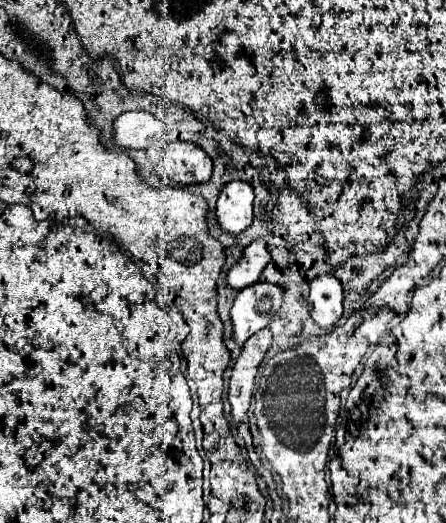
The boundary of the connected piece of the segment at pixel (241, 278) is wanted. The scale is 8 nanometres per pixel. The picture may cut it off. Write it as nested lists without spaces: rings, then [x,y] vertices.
[[[262,240],[252,242],[250,246],[244,248],[242,258],[228,270],[228,276],[226,276],[228,286],[242,290],[242,288],[258,282],[260,272],[266,268],[268,262],[270,262],[270,254],[266,250],[266,244]]]

